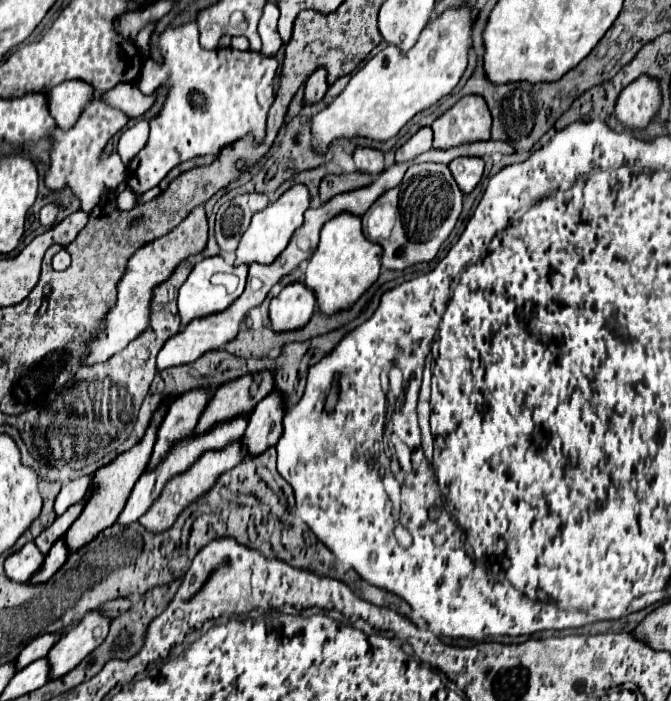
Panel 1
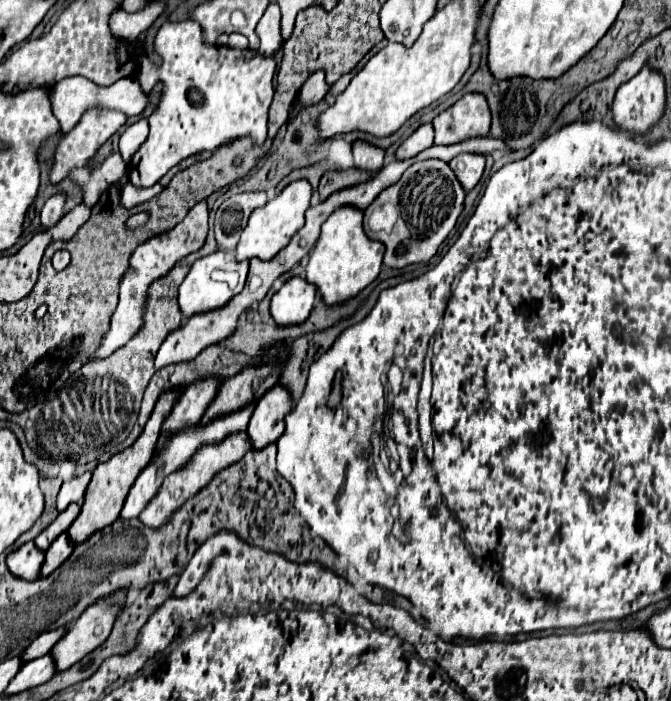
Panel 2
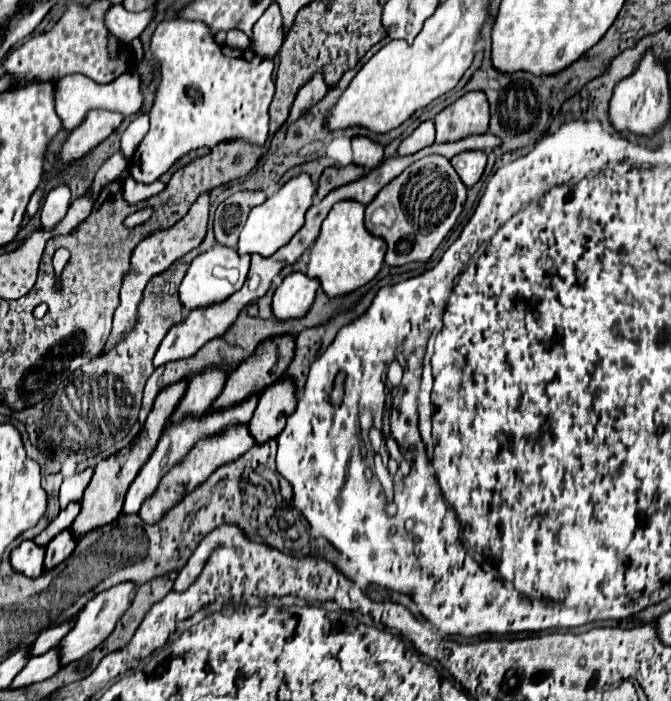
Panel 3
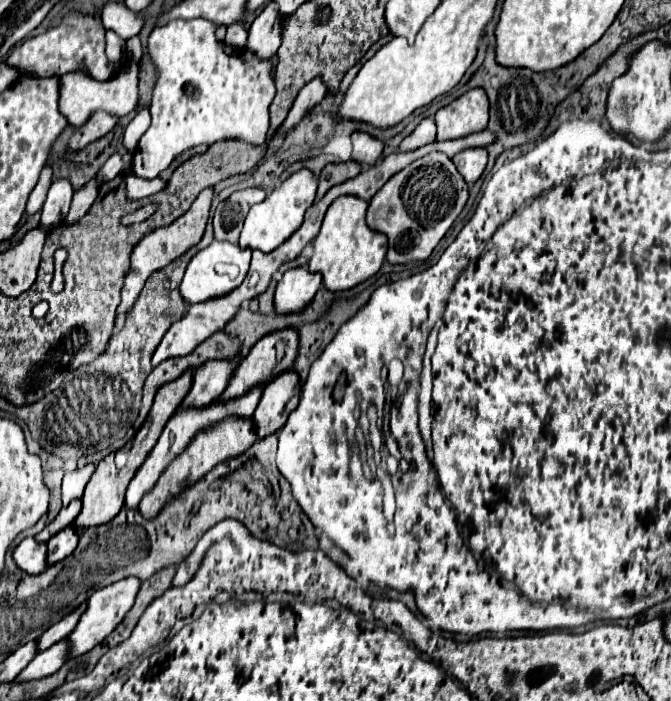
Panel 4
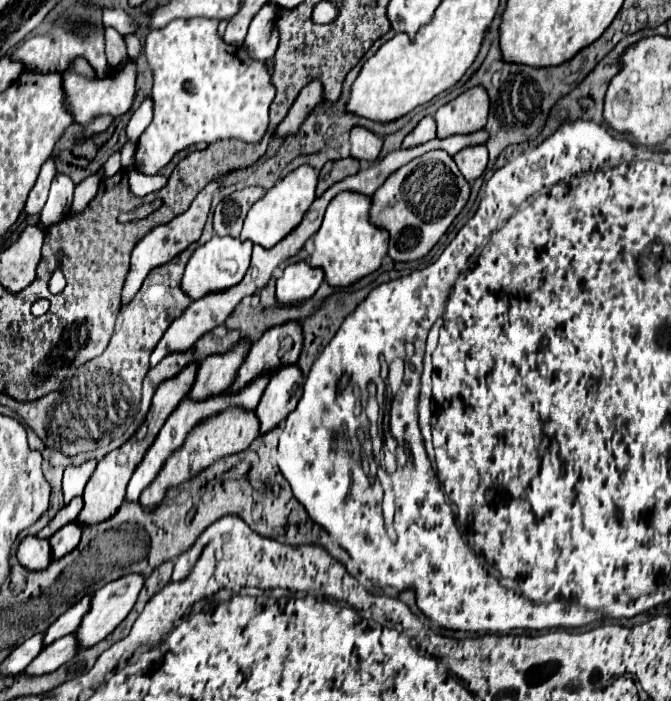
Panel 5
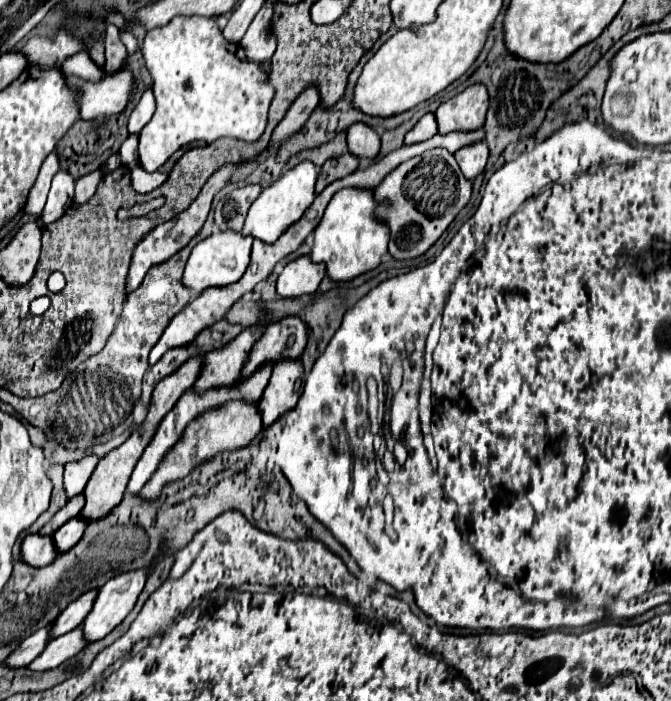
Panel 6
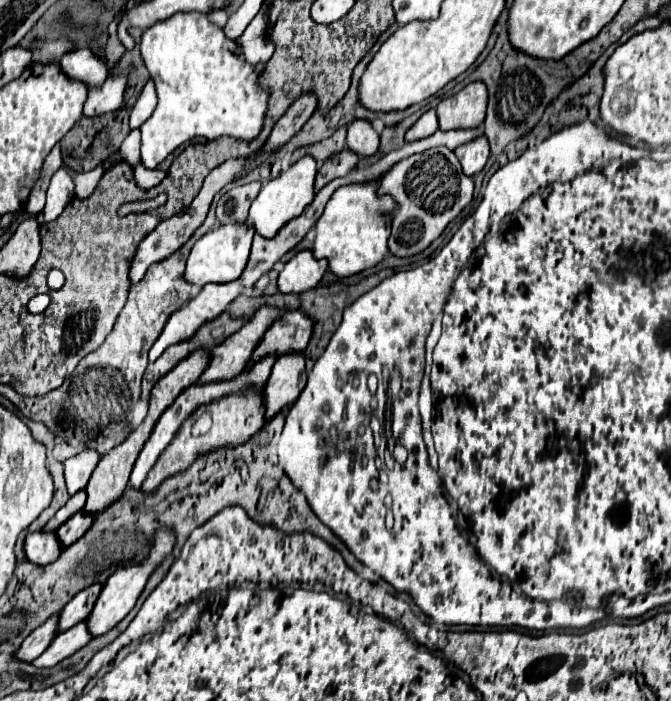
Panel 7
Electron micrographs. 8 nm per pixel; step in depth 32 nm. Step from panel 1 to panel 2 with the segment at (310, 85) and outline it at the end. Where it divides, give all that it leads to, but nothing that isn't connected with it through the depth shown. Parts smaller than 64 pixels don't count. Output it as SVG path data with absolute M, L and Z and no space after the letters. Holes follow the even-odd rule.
M318 70L314 72L302 86L302 92L300 92L300 100L298 100L298 108L304 108L304 106L312 106L312 104L318 104L322 96L326 96L328 92L328 84L324 80L324 70Z

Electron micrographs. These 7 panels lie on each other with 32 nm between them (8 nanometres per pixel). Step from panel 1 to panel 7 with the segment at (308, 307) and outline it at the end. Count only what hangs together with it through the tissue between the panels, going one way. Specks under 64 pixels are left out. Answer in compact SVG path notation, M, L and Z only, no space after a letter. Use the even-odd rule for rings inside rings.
M310 250L298 252L278 276L278 292L282 294L302 294L320 284L326 274L326 260L316 260Z

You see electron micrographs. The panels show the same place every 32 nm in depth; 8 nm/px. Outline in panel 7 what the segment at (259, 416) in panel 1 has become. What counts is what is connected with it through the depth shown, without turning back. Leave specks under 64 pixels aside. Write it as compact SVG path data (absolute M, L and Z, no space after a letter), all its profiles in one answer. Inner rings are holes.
M286 354L276 360L270 380L264 388L264 420L272 420L276 412L290 408L306 384L306 368L302 354Z

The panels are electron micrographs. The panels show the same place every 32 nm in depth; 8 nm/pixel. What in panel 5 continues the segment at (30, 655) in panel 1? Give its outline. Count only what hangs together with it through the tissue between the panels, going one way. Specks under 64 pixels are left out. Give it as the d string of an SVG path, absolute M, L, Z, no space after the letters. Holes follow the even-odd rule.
M90 596L82 598L78 604L74 604L64 616L60 616L46 632L44 632L44 646L52 644L54 640L62 638L62 636L68 636L76 630L76 626L80 624L80 618L88 612L88 602L90 602Z

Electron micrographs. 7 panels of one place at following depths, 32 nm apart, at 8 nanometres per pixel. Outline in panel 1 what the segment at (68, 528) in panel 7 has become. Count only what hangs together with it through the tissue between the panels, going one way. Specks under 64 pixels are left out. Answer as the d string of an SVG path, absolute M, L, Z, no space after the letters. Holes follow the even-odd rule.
M58 540L52 550L48 552L48 556L44 558L44 564L40 566L40 572L36 572L36 576L32 576L32 580L28 580L28 584L44 584L44 580L50 580L58 568L66 562L68 558L68 548L64 544L64 540Z

